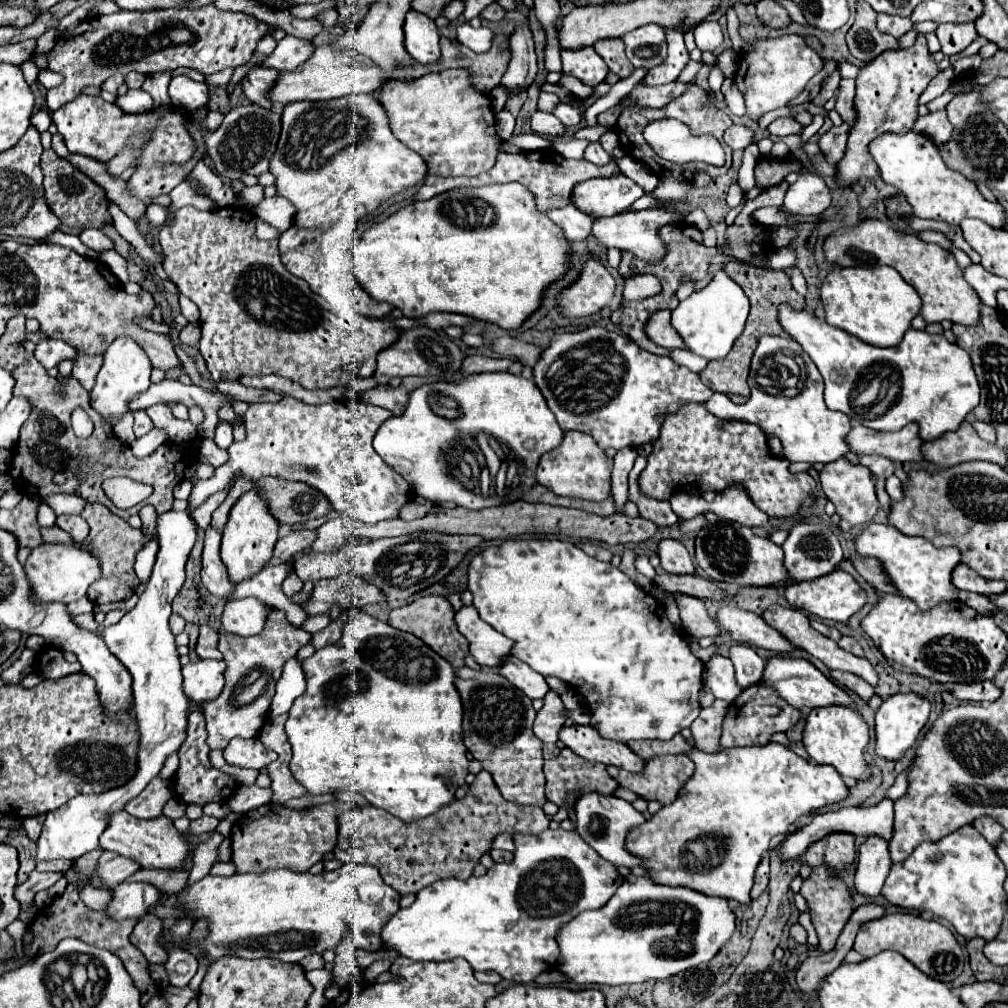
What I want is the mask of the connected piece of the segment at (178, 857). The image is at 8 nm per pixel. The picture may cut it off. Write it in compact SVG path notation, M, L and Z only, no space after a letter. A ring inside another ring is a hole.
M120 812L108 824L106 832L100 836L100 848L126 856L140 864L140 868L154 868L154 870L182 870L188 858L188 840L186 834L176 830L172 820L164 814L142 820L128 812Z

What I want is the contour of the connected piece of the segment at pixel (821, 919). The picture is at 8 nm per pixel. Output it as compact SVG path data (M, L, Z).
M822 864L822 866L816 866L812 868L812 874L802 882L802 888L800 888L800 894L804 896L806 904L808 904L808 910L810 910L810 916L812 916L812 924L816 928L816 934L818 934L818 940L820 940L820 950L824 952L830 952L844 928L844 924L848 922L850 914L854 912L854 902L852 902L852 894L844 882L844 878L836 872L832 872L830 866Z

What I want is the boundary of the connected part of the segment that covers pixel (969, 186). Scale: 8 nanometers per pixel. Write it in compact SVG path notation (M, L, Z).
M884 132L868 146L878 172L886 184L892 184L906 196L918 218L942 220L958 226L962 218L980 218L994 228L1004 228L1004 208L998 202L988 202L974 182L966 180L960 172L950 170L938 156L938 148L930 138L916 132Z

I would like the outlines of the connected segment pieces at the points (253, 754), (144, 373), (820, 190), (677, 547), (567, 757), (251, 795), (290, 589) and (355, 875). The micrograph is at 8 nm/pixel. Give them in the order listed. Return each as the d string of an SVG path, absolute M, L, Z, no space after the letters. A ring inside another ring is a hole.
M234 738L224 748L224 758L226 758L228 764L236 764L236 766L242 766L242 768L262 770L270 762L274 762L278 758L278 754L274 750L268 750L260 742L260 738L250 738L250 740Z
M132 338L114 340L102 356L104 356L102 368L96 376L94 388L90 390L90 406L114 428L122 420L122 416L130 412L130 400L148 390L152 364L148 356L142 352L142 348Z
M802 172L786 192L784 210L792 216L818 216L830 206L830 200L830 188L824 178L814 172Z
M660 540L658 544L658 556L662 562L662 568L668 574L694 574L694 564L684 548L682 542L678 540Z
M562 748L558 758L546 760L544 774L546 798L556 806L568 806L566 796L570 792L612 794L618 788L618 782L608 776L604 764L584 760L570 748Z
M256 784L252 786L240 786L236 788L236 792L230 796L230 800L226 802L230 806L232 812L238 812L238 814L246 814L258 806L264 806L270 802L270 788L258 788Z
M294 554L294 556L288 560L288 578L284 580L284 586L282 586L286 596L292 596L294 592L298 592L298 590L304 586L304 582L302 582L302 580L296 576L296 572L294 572L294 560L296 560L296 556L298 556L298 554Z
M344 864L332 872L294 872L294 870L270 870L264 874L234 874L234 876L204 876L200 882L184 890L178 900L184 910L192 910L196 918L210 920L210 934L204 942L194 944L188 940L190 952L198 958L200 968L190 980L190 988L198 994L200 980L204 978L206 964L218 956L242 956L242 958L276 958L282 962L300 962L304 956L314 952L322 954L324 950L334 950L344 938L346 930L352 926L354 944L362 950L380 950L382 948L382 926L398 912L398 892L390 888L380 872L374 866L362 864ZM200 950L206 950L208 958L200 958Z

